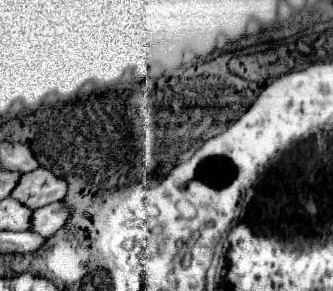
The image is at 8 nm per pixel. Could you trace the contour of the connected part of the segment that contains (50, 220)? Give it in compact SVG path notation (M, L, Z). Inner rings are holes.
M55 202L43 208L37 208L33 212L33 226L31 230L37 230L41 236L49 238L53 236L57 230L61 230L67 220L71 218L71 210L65 202Z

